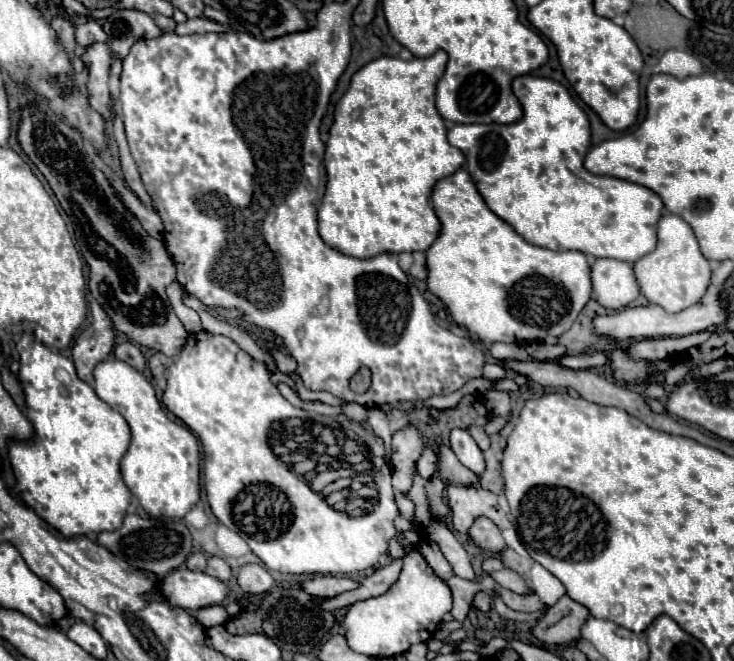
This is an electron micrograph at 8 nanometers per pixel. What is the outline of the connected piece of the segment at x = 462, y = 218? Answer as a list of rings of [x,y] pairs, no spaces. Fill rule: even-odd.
[[[465,167],[441,179],[433,189],[431,201],[441,221],[441,233],[427,249],[427,285],[447,305],[459,327],[465,327],[471,337],[479,337],[483,345],[497,341],[527,345],[531,341],[561,337],[565,331],[569,331],[593,295],[591,265],[585,253],[551,251],[527,243],[509,223],[505,223],[487,207]]]

